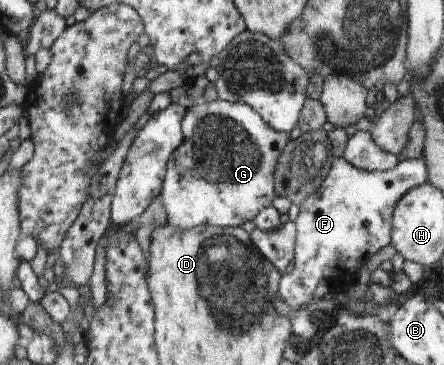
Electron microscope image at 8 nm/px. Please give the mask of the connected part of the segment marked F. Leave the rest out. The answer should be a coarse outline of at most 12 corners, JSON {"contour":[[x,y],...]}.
{"contour":[[334,157],[299,204],[294,270],[304,307],[322,280],[388,246],[392,212],[428,181],[424,157],[386,172]]}

